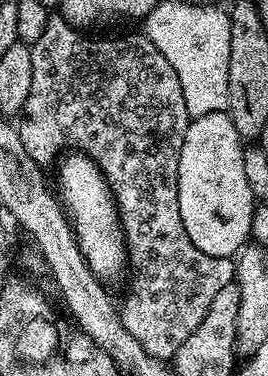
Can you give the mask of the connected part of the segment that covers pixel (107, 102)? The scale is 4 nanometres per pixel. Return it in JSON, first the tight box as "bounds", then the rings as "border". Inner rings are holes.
{"bounds":[17,16,235,360],"border":[[[61,16],[48,17],[45,33],[33,44],[33,84],[29,100],[17,129],[25,152],[42,168],[49,167],[64,152],[88,154],[105,176],[119,210],[123,226],[123,240],[127,244],[127,262],[131,283],[121,304],[121,317],[128,333],[139,340],[141,348],[162,360],[174,359],[177,348],[193,336],[197,324],[205,318],[213,296],[235,280],[235,263],[231,258],[205,256],[189,240],[177,204],[177,164],[189,115],[181,82],[173,72],[169,60],[157,52],[155,45],[142,32],[124,38],[90,38]]]}

